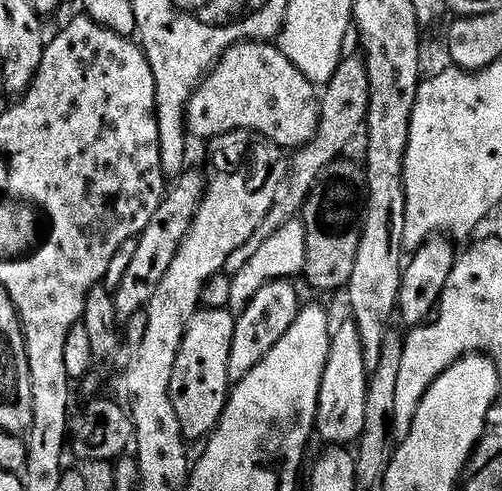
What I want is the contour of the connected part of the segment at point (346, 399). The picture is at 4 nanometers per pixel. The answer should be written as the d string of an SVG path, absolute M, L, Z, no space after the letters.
M345 320L332 332L332 343L326 360L326 368L320 385L318 408L316 409L315 437L329 442L329 447L344 448L347 442L356 444L363 432L365 423L366 398L369 375L364 368L364 357L358 340L356 324Z

